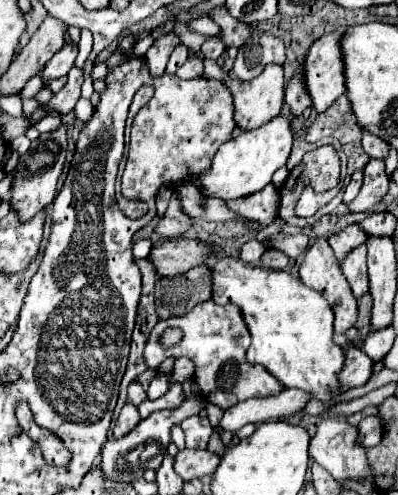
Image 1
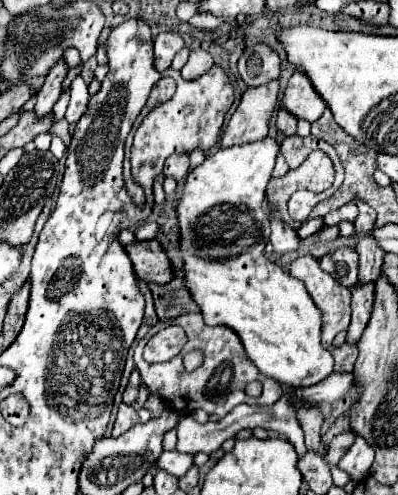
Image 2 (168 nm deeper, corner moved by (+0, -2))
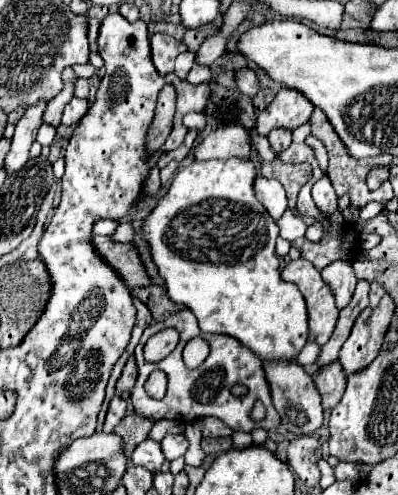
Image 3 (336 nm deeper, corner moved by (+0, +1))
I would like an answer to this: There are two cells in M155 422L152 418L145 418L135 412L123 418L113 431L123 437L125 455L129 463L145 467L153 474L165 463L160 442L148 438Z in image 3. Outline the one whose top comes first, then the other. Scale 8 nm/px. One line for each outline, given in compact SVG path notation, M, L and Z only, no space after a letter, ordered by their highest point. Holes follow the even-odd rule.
M135 412L123 418L121 423L115 427L113 432L123 437L125 455L127 455L128 461L131 459L131 454L137 447L136 445L148 438L148 433L155 422L152 418L145 418Z
M147 438L136 445L133 454L131 454L130 464L147 468L155 474L163 463L165 463L163 450L160 448L160 442Z

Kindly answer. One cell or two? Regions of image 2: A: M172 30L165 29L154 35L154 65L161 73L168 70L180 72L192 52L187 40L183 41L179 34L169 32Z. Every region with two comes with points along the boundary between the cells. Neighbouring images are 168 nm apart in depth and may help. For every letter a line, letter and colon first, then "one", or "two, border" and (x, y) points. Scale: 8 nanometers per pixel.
A: two, border (186, 45), (173, 57), (169, 66), (170, 69)

